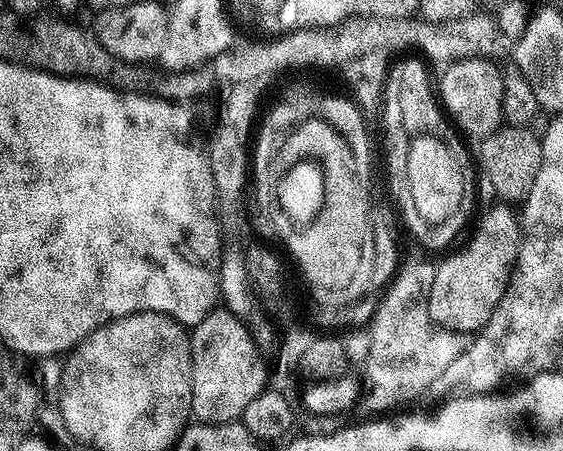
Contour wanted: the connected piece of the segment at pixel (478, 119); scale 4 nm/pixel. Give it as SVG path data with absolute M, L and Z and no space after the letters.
M465 59L449 64L442 75L442 83L437 84L436 91L440 102L453 126L463 136L471 135L474 141L487 139L503 126L502 98L504 97L503 68L493 59Z

